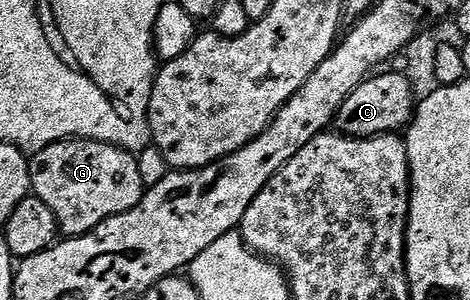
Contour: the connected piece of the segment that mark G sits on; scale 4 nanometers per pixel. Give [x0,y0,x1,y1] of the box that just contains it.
[29,141,147,237]

